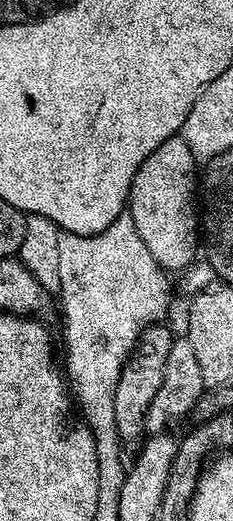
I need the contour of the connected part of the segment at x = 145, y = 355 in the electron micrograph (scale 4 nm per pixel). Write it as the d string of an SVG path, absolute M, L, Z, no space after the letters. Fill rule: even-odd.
M164 322L151 324L142 332L118 378L118 390L114 390L114 422L116 432L125 445L139 445L145 439L144 417L148 415L150 402L154 402L154 394L158 394L158 386L162 386L162 378L166 374L166 358L174 339L174 333L166 325Z

